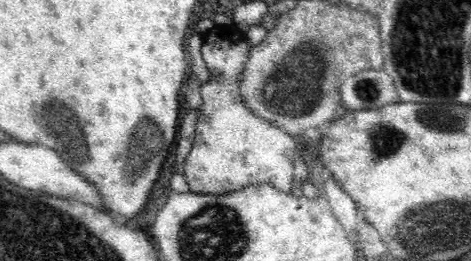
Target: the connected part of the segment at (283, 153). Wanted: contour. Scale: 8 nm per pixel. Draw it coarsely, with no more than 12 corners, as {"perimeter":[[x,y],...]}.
{"perimeter":[[203,33],[209,80],[183,162],[193,192],[294,183],[294,136],[254,114],[238,81],[251,47]]}

